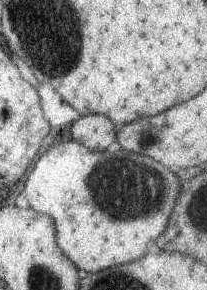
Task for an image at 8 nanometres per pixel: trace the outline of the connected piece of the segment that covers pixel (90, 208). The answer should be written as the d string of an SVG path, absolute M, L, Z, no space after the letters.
M76 140L63 141L63 143L55 143L54 141L52 149L43 153L35 163L35 167L31 169L23 191L25 191L24 194L29 202L30 208L39 213L49 215L54 220L56 243L59 249L61 249L61 252L76 266L77 270L83 270L89 274L93 274L97 273L97 271L104 271L117 265L140 260L142 256L145 256L148 251L152 250L156 240L166 231L168 225L167 221L169 221L173 203L175 203L175 199L177 199L177 193L179 193L179 181L181 181L181 179L177 179L177 175L175 175L173 171L155 162L153 159L140 154L133 155L133 153L123 151L123 149L117 149L115 155L113 155L111 151L90 151Z

